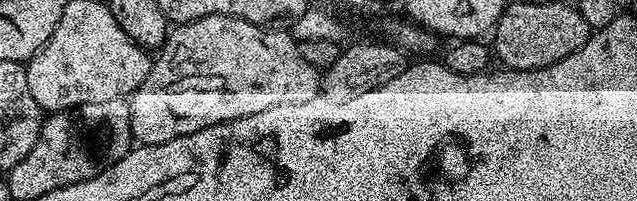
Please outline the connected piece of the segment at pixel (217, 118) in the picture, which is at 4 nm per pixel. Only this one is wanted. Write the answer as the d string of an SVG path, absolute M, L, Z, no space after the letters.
M206 16L197 18L188 24L174 25L167 33L167 41L158 49L157 55L152 59L151 69L141 82L141 86L129 97L131 105L131 135L140 145L164 144L173 142L173 138L181 138L185 134L193 134L197 130L205 130L214 124L220 124L226 120L236 120L249 114L261 114L261 110L269 110L269 106L301 106L301 102L313 102L313 98L321 95L321 72L320 69L309 66L305 58L301 58L299 41L291 36L290 31L262 28L253 22L245 22L241 18L232 16Z

